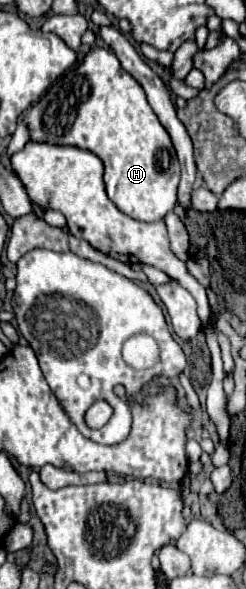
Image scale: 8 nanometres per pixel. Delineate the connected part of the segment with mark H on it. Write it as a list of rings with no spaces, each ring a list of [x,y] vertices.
[[[92,49],[78,67],[66,71],[50,87],[50,91],[46,91],[46,95],[34,107],[28,109],[28,113],[24,115],[24,123],[30,131],[30,141],[34,143],[72,145],[98,155],[104,163],[103,180],[108,199],[132,219],[152,223],[164,219],[164,215],[174,209],[180,181],[180,165],[170,135],[156,119],[140,83],[128,71],[122,69],[118,57],[112,51]]]

